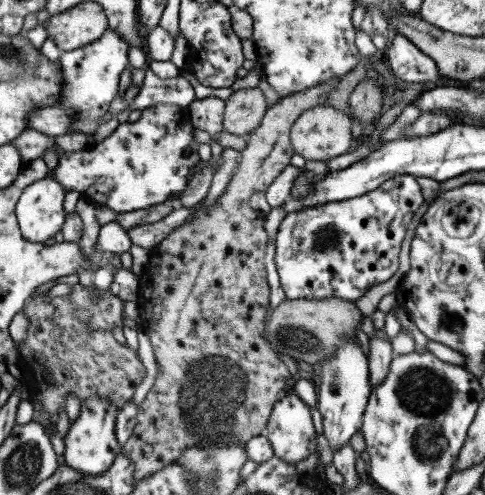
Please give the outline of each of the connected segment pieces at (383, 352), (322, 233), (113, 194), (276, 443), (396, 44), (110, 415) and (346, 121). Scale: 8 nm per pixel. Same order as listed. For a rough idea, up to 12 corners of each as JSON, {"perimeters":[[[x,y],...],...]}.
{"perimeters":[[[384,329],[370,339],[370,383],[386,378],[394,357],[391,339]],[[411,174],[286,213],[288,299],[358,300],[400,270]],[[158,103],[52,176],[132,212],[182,196],[199,143]],[[290,390],[274,403],[264,435],[297,464],[316,451],[311,407]],[[398,32],[386,58],[404,83],[438,81],[436,62]],[[106,398],[82,400],[65,442],[66,465],[104,474],[123,445],[118,408]],[[330,104],[302,111],[291,143],[305,160],[350,150],[352,120]]]}

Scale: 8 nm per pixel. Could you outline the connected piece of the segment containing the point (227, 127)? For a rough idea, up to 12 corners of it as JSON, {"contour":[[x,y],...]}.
{"contour":[[259,88],[225,100],[223,130],[244,136],[269,105]]}

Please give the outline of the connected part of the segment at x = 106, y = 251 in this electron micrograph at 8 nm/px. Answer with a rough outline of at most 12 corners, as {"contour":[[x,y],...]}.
{"contour":[[115,221],[101,226],[92,263],[129,252],[129,234]]}

